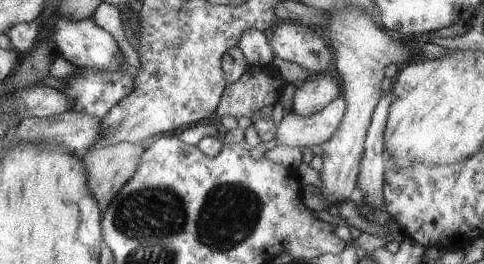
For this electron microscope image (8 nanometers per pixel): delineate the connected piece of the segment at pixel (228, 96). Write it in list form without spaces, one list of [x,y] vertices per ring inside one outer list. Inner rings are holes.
[[[271,64],[249,65],[243,76],[225,90],[216,112],[217,117],[253,117],[264,107],[280,102],[286,82]]]

